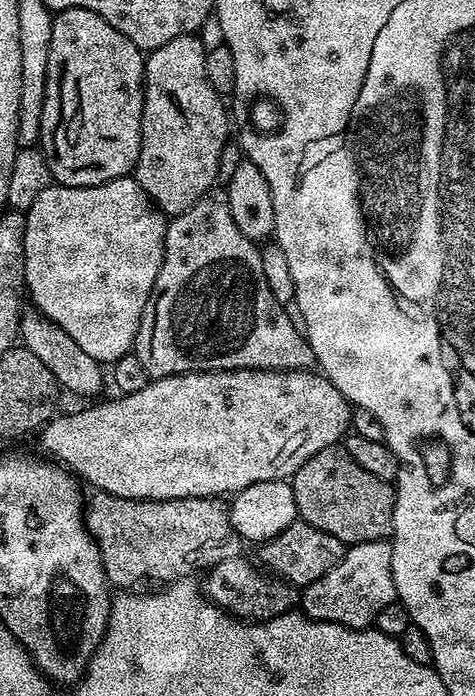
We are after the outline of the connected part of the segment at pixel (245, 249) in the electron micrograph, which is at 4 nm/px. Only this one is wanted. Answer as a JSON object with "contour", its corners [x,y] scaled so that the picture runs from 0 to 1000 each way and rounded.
{"contour":[[[455,273],[417,284],[400,302],[360,312],[352,323],[341,388],[333,388],[282,496],[284,509],[299,526],[307,526],[314,542],[512,529],[627,534],[655,530],[665,523],[646,483],[617,473],[602,457],[598,438],[568,422],[560,394],[552,394],[547,356],[501,330],[469,274]]]}

